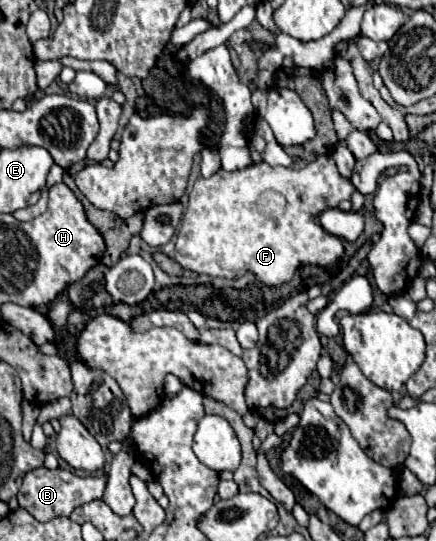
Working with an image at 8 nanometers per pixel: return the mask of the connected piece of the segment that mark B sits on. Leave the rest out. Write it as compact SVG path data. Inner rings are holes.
M43 466L43 468L35 468L25 474L19 494L17 494L17 500L19 500L19 506L25 508L35 520L47 522L57 516L69 516L73 512L73 508L101 498L105 482L107 482L107 476L81 478L81 476L77 476L69 470L63 470L63 468L49 470Z

